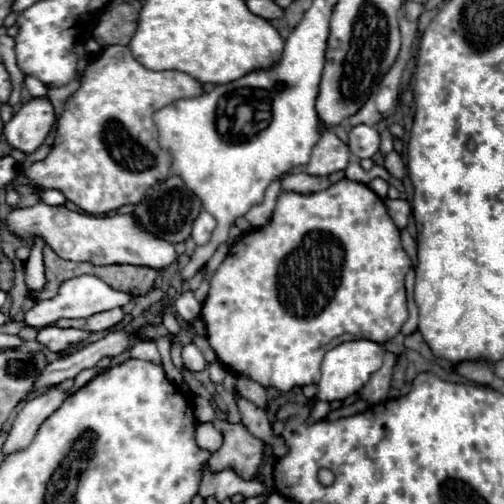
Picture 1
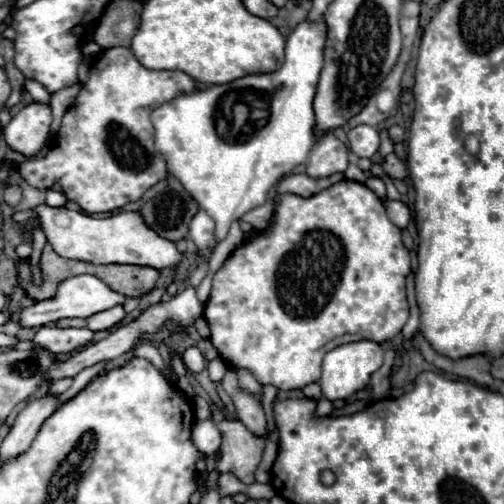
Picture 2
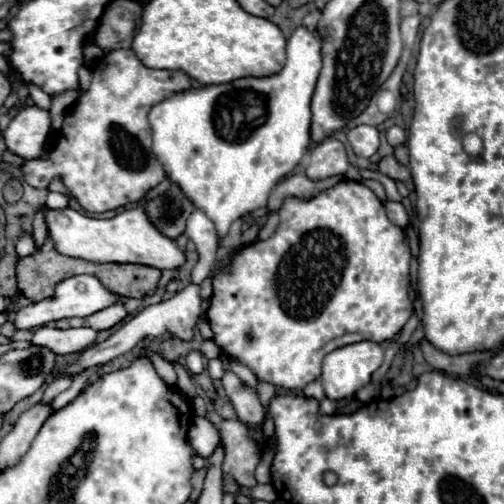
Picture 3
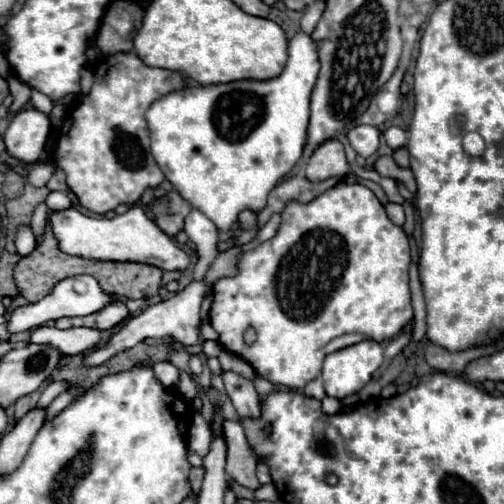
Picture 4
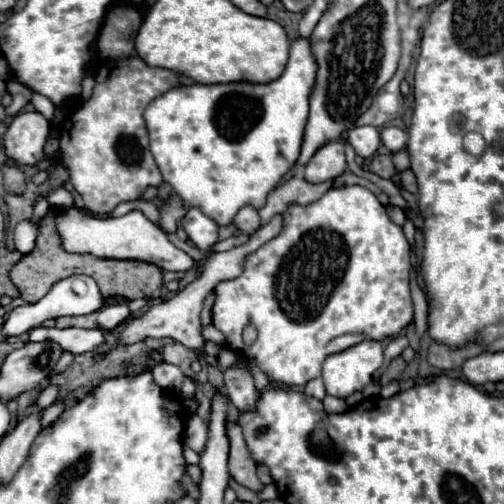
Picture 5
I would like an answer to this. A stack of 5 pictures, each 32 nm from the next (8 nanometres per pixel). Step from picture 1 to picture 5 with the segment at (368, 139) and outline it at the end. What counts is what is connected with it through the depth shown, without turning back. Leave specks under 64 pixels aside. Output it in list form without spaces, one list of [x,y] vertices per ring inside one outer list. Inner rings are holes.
[[[356,126],[348,132],[348,142],[352,144],[358,156],[370,158],[380,146],[380,132],[374,126]]]

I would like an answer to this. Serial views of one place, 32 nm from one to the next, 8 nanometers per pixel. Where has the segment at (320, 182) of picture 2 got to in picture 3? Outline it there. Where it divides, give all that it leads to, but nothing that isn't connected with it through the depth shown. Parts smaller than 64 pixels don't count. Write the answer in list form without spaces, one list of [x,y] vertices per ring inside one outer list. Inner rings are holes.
[[[294,174],[294,176],[288,176],[284,178],[282,182],[276,184],[276,188],[270,192],[270,198],[268,198],[268,208],[270,212],[278,210],[282,200],[286,196],[296,196],[296,198],[312,198],[316,194],[320,194],[322,190],[326,188],[332,188],[334,184],[338,184],[340,180],[344,180],[344,176],[330,176],[330,178],[324,178],[324,180],[310,180],[306,174]]]

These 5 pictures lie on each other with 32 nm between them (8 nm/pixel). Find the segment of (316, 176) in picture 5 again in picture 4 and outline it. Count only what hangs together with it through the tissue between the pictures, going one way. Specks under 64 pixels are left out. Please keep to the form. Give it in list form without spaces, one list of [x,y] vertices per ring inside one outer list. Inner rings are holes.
[[[330,138],[326,142],[322,142],[312,156],[308,158],[306,164],[306,176],[308,180],[326,180],[332,176],[346,176],[350,170],[346,154],[344,154],[344,146],[336,140]]]

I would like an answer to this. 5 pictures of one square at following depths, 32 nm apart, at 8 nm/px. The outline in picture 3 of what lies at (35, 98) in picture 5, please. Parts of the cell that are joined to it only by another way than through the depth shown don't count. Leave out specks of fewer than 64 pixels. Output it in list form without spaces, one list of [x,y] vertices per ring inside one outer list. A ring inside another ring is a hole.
[[[30,82],[26,86],[28,86],[28,92],[30,92],[34,104],[40,104],[40,108],[50,108],[50,96],[40,86],[30,84]]]

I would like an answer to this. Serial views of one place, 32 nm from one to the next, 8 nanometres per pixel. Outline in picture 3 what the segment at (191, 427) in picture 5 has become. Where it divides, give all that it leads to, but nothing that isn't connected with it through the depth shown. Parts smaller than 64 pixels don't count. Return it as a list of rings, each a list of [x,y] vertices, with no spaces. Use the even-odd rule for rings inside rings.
[[[194,418],[194,424],[190,428],[190,444],[192,448],[202,456],[202,458],[208,458],[216,448],[218,448],[218,442],[220,442],[220,432],[216,430],[216,426],[206,420],[206,418]]]

